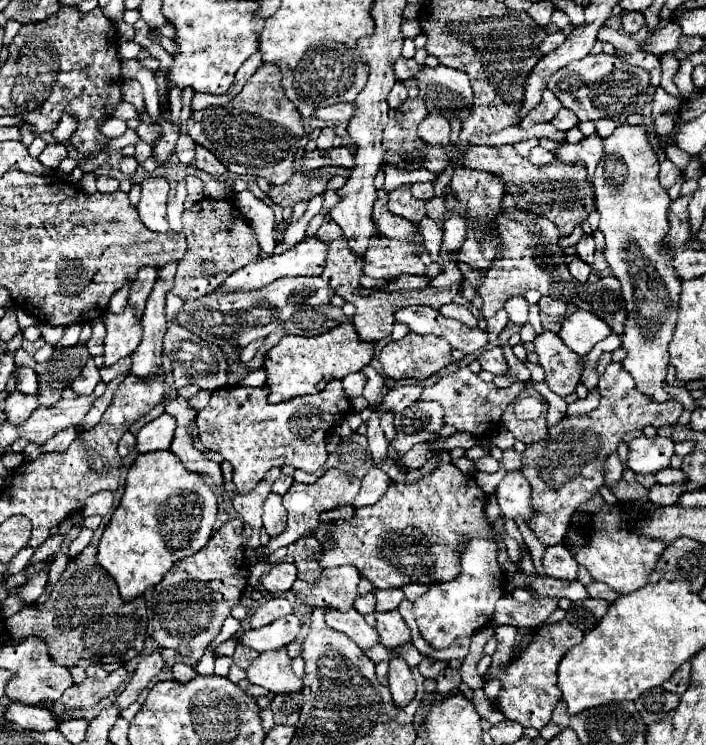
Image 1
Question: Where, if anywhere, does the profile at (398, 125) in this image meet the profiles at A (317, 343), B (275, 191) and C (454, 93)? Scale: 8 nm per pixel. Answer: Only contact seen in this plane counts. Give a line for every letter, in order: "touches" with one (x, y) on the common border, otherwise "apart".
A: apart
B: apart
C: touches (424, 103)

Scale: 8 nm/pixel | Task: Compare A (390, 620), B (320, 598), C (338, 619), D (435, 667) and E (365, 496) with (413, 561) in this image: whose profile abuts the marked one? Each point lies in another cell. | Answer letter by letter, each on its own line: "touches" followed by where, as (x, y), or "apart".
A: apart
B: touches (345, 564)
C: apart
D: apart
E: touches (377, 501)

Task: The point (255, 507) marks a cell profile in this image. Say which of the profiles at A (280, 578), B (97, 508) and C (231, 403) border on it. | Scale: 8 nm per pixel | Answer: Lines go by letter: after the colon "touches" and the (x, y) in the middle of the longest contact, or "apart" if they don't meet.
A: apart
B: apart
C: touches (259, 481)

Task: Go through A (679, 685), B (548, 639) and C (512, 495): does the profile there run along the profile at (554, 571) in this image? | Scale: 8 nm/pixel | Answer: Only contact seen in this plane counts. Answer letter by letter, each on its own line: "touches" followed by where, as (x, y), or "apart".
A: apart
B: apart
C: apart

